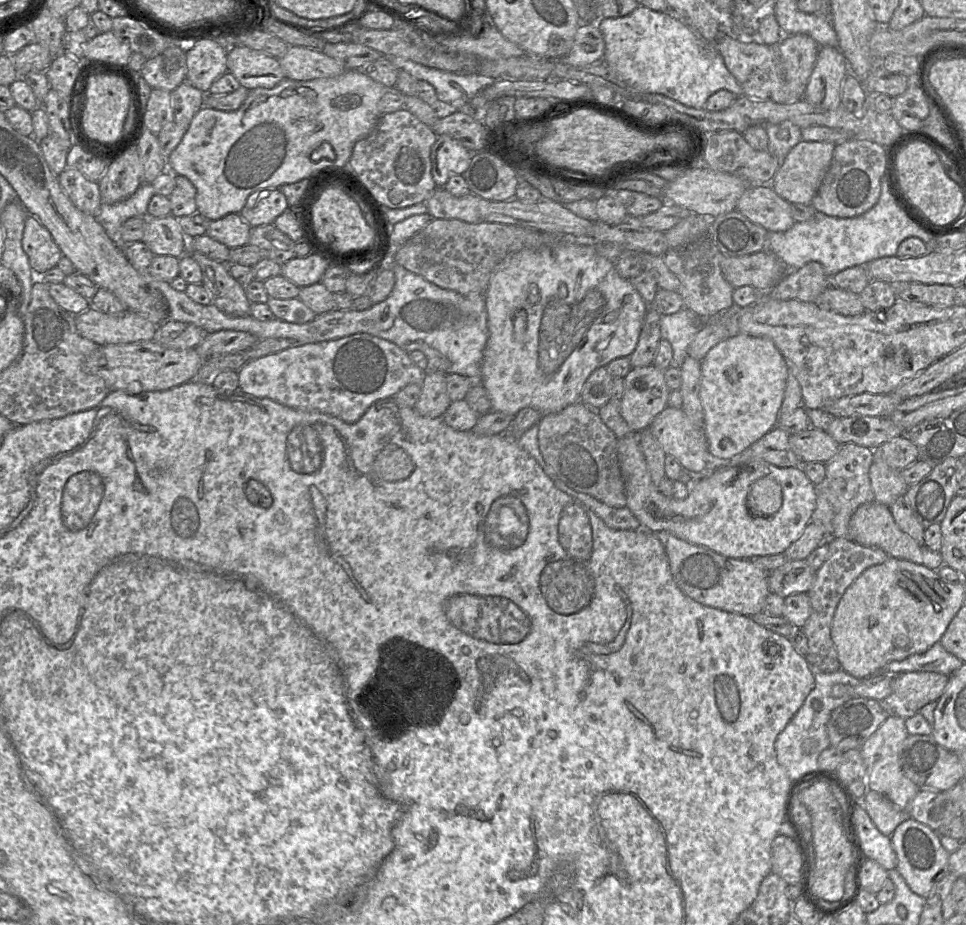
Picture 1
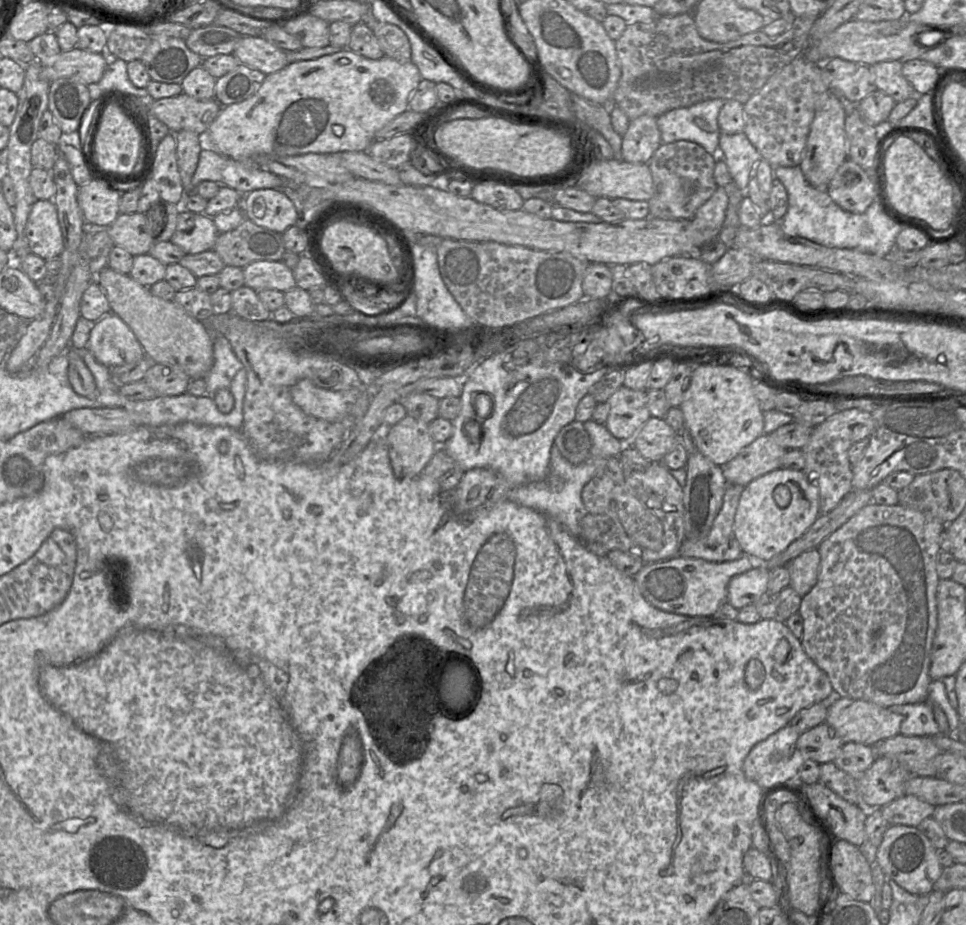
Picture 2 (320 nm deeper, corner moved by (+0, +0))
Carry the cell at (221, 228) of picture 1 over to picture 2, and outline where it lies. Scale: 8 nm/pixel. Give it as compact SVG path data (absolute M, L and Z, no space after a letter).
M180 208L170 241L186 254L196 254L213 249L218 234L212 217Z

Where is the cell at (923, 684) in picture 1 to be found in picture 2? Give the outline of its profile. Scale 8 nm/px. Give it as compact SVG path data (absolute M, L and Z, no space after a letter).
M840 697L829 707L825 723L835 730L844 743L856 742L874 746L899 734L902 721L903 716L891 711L888 707L882 707L866 700Z

